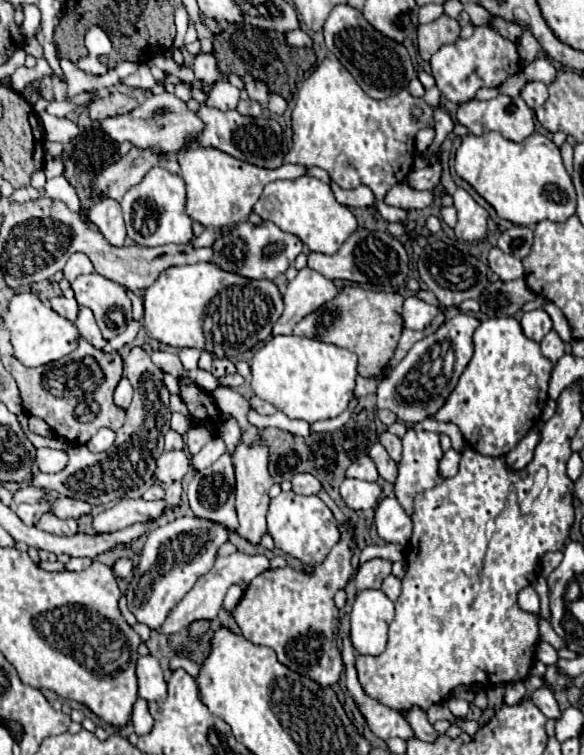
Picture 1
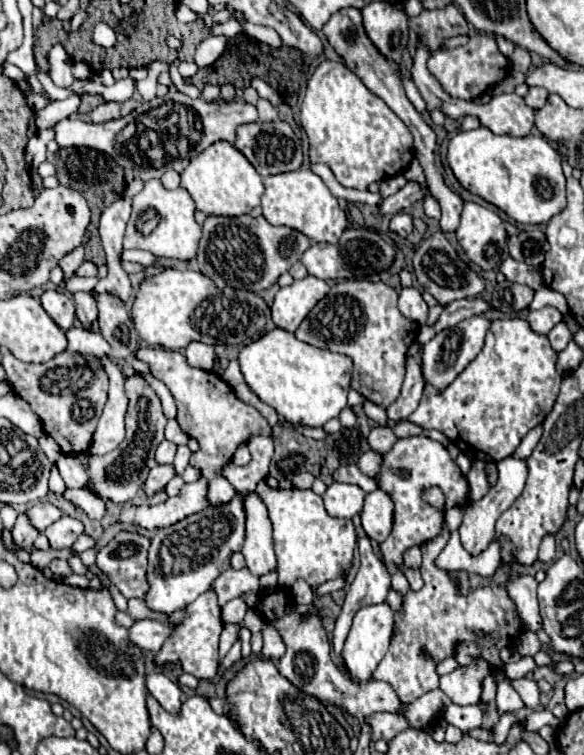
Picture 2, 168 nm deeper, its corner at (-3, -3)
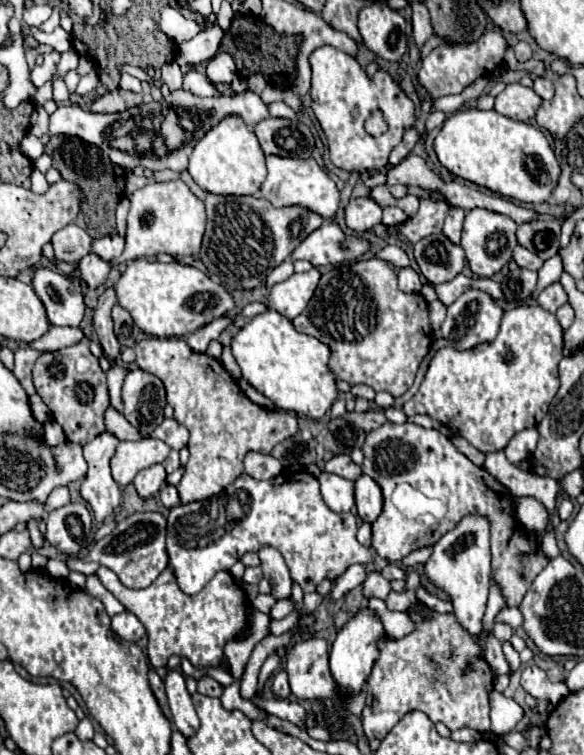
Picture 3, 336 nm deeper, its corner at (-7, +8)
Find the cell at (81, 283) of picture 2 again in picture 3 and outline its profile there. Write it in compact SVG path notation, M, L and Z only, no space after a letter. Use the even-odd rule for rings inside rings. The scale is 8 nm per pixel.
M181 180L145 186L131 196L131 210L127 216L125 250L119 262L129 262L137 258L155 258L159 252L173 256L193 256L201 250L201 240L205 232L205 204L193 196L189 186Z

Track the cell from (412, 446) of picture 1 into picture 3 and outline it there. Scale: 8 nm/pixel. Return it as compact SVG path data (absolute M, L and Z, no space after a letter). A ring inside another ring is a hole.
M385 422L379 426L379 430L367 432L367 438L361 446L363 450L363 474L371 476L381 492L383 492L383 510L379 518L371 524L373 526L373 548L375 552L389 560L399 562L409 552L433 546L443 534L453 530L457 522L467 514L479 514L485 516L491 524L491 554L493 554L493 582L499 582L499 588L503 590L503 598L507 598L507 606L519 606L523 594L529 590L535 576L547 566L549 558L543 554L541 544L537 538L531 538L529 532L521 526L521 522L515 516L515 504L509 490L497 482L485 468L475 466L467 456L459 454L451 440L443 436L437 430L427 430L423 426L405 422L405 424L393 424Z

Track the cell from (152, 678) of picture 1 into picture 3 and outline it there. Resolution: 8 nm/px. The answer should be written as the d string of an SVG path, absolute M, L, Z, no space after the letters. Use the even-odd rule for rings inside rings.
M171 670L165 678L171 718L175 728L185 736L191 738L199 730L199 718L195 712L195 706L191 702L191 694L185 688L185 678L181 672Z

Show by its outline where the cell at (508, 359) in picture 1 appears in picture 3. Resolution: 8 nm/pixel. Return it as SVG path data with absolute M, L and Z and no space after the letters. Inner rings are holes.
M523 304L503 314L501 330L493 342L483 342L473 350L455 350L445 346L433 356L425 380L419 392L405 402L403 412L407 416L427 414L441 424L445 424L453 434L465 438L477 450L489 454L503 450L509 440L525 430L533 428L547 414L549 402L559 390L557 364L563 358L563 328L559 326L555 314L543 310L539 304Z

